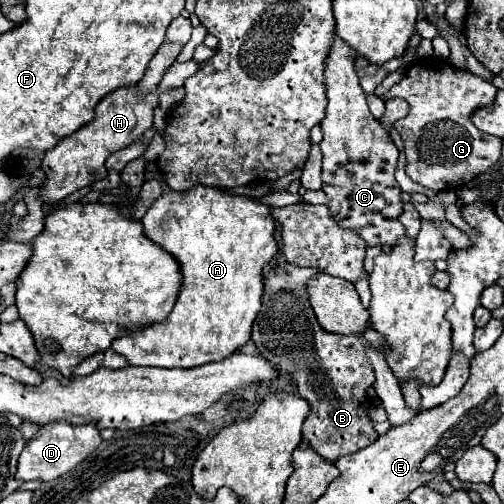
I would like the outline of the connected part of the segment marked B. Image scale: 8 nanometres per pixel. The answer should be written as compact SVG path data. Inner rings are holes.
M283 264L275 266L265 274L265 290L263 290L263 304L253 322L253 336L257 350L261 356L277 364L279 368L287 370L293 380L297 382L297 390L301 398L305 398L311 406L309 416L303 422L303 440L325 460L335 462L339 456L353 454L363 450L365 446L373 444L379 434L373 430L373 420L369 418L369 398L367 388L373 384L373 366L369 366L369 358L365 354L365 338L363 336L339 336L325 332L313 314L307 294L307 280L317 274L317 270L309 270L303 266Z

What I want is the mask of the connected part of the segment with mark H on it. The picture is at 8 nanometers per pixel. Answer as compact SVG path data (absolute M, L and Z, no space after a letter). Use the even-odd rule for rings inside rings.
M195 60L185 62L185 64L175 62L173 66L169 66L169 68L165 70L165 74L163 74L159 86L155 88L155 92L149 92L149 94L141 92L137 86L127 86L127 88L119 88L119 90L109 92L109 94L97 104L97 108L95 108L95 114L97 114L97 116L95 116L93 122L85 124L81 130L77 130L77 132L73 132L71 136L63 138L55 148L51 148L51 150L45 154L41 168L43 168L45 174L47 174L47 182L41 186L41 200L43 200L43 202L59 202L59 200L67 198L69 194L73 194L73 192L77 192L77 190L81 190L81 188L85 188L85 186L89 186L89 184L93 184L93 182L97 182L97 180L103 180L103 178L107 176L105 160L107 160L113 152L117 152L117 150L121 150L121 148L133 144L147 128L151 128L151 124L153 124L153 110L155 110L157 104L159 104L161 92L183 86L183 82L185 82L191 74L195 74L195 72L199 70L199 66L201 66L201 64L197 64Z

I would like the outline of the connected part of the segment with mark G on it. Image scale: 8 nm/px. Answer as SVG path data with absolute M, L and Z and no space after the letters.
M413 62L403 80L383 94L383 98L405 98L409 102L409 114L393 126L403 138L407 154L405 172L413 182L437 192L455 190L501 160L501 140L481 132L469 120L471 112L495 100L495 92L497 88L485 78L457 70L449 62L441 62L439 66Z

